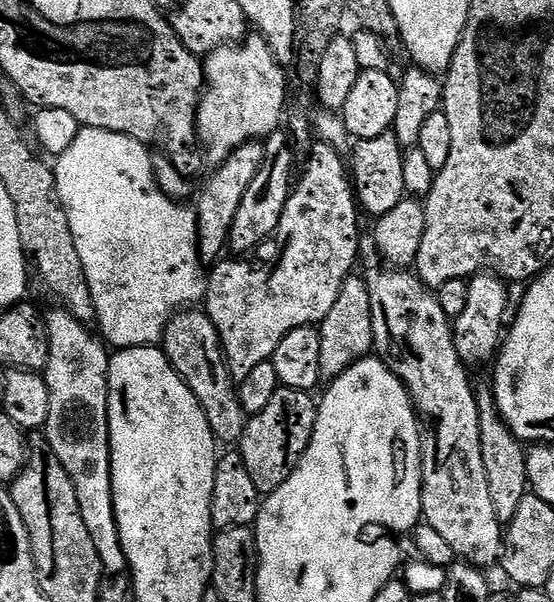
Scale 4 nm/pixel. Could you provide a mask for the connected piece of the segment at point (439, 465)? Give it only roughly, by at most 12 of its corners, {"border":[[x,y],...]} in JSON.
{"border":[[414,272],[365,273],[374,352],[421,426],[421,517],[488,567],[504,526],[453,321]]}

